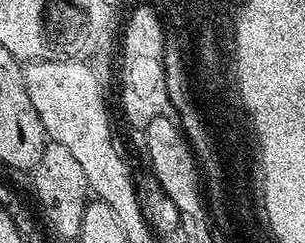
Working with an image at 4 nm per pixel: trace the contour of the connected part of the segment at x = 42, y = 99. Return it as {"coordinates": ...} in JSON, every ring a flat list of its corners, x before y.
{"coordinates":[[89,61,84,62,31,62,25,67,24,77,28,100,32,100,32,108,36,108,36,116,46,129,49,141,64,144,68,152,72,152,74,159,80,163,84,171,84,180,92,191,93,197,99,202,109,204,112,212,126,212,136,210,140,204,136,200,134,175,131,167,126,167,118,146,114,143,114,130,110,127,110,114,106,111,106,98,102,95,102,82,96,71,90,67]]}

